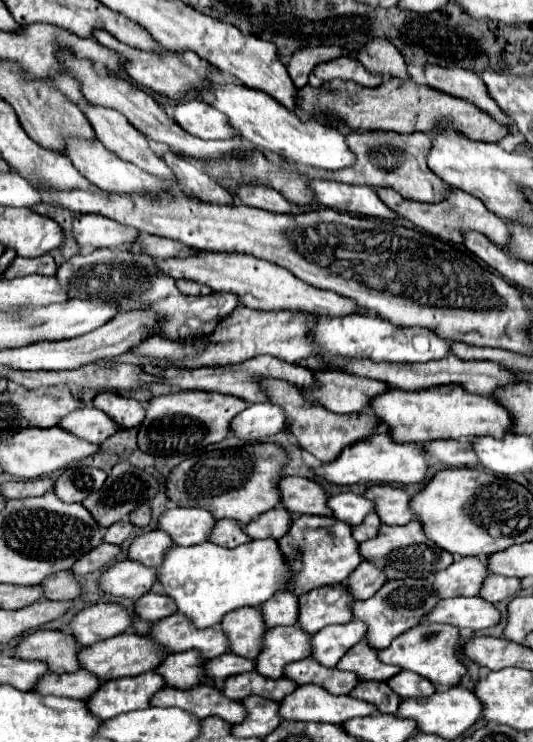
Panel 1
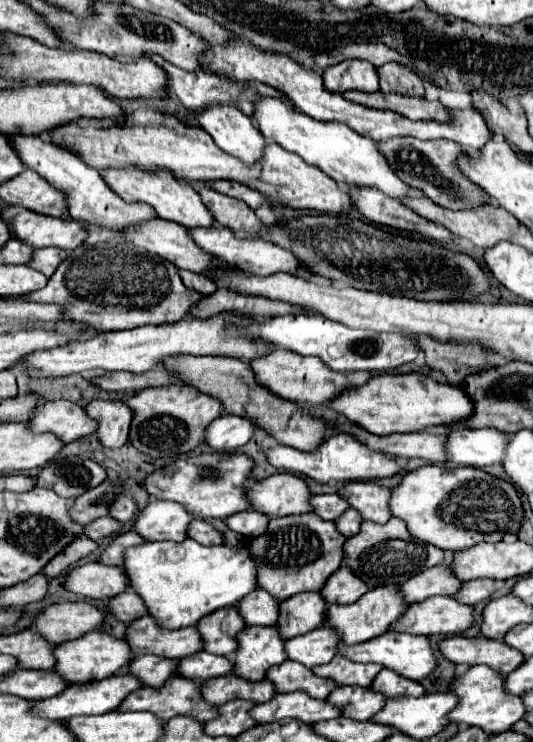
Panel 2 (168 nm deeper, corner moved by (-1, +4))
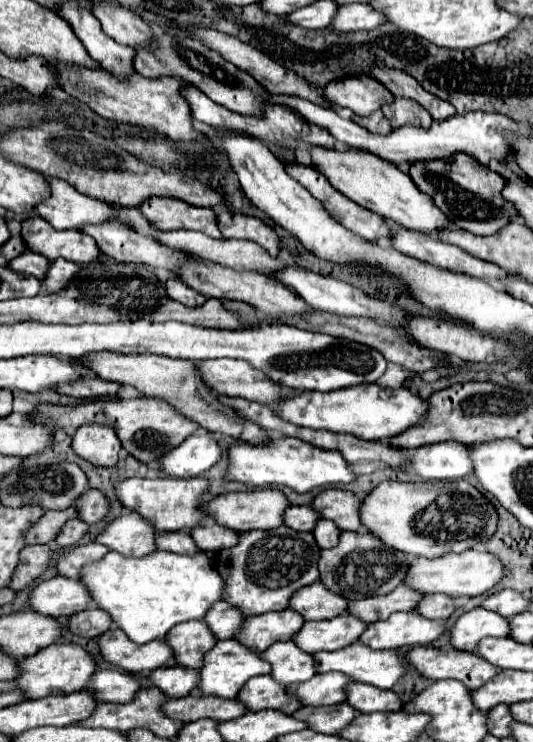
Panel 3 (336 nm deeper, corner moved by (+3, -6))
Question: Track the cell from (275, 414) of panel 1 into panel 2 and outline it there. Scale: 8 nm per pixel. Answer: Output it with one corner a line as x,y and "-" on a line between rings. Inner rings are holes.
223,414
217,420
213,420
209,428
205,428
203,444
211,446
217,452
223,452
223,450
231,452
247,444
253,432
255,432
255,424
249,418

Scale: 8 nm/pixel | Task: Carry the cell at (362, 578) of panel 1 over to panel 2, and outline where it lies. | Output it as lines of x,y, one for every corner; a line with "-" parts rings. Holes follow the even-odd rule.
341,566
333,576
329,576
329,580
319,590
319,594
329,606
353,604
365,592
367,592
367,586
361,580
357,580
357,576
347,566

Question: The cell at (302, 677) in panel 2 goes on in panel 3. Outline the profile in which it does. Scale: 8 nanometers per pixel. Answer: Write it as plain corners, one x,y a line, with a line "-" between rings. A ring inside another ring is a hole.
255,676
239,694
239,700
249,706
251,712
273,708
285,714
295,714
303,704
297,696
293,696
283,684
275,682
271,676

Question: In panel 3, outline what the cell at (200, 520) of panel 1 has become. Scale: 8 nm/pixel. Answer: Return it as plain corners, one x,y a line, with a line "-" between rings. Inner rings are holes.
137,512
123,514
115,522
111,522
95,542
109,546
111,550
123,556
149,556
157,552
157,530
155,526

